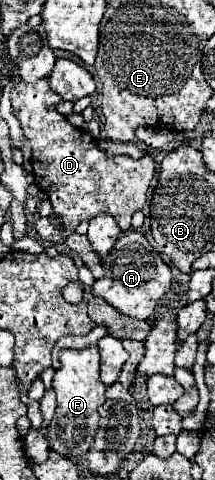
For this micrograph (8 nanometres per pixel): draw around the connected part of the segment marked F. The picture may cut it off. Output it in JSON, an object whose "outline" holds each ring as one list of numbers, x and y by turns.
{"outline":[[89,346,85,350,61,350,61,368,53,376,53,390,57,394,57,410,47,426,51,450,75,460,81,458,93,444,99,428,99,406,105,402,105,386,99,380,99,350]]}

